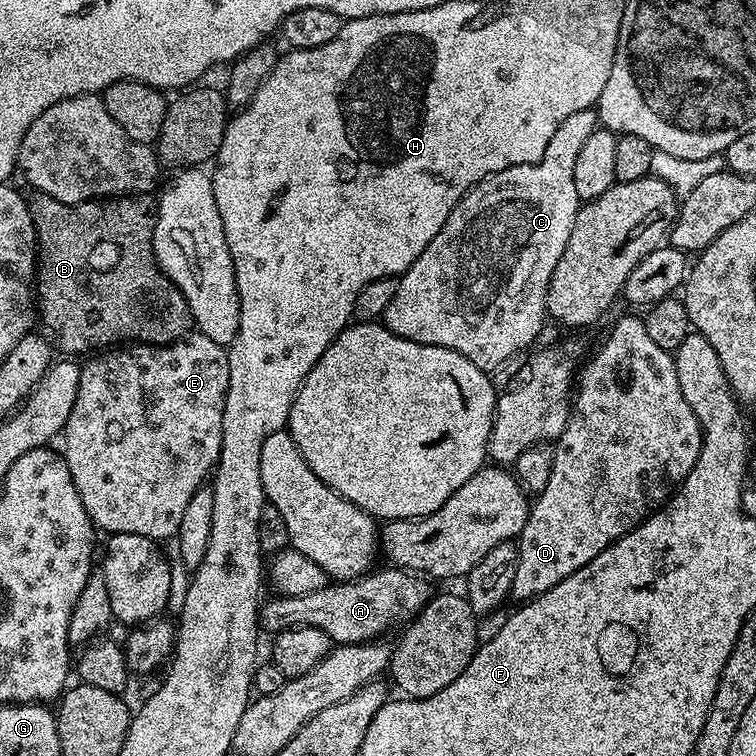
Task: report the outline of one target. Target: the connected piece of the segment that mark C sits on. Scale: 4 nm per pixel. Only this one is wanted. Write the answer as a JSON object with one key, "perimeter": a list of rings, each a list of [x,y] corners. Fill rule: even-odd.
{"perimeter":[[[592,108],[578,110],[576,114],[570,114],[570,118],[566,118],[566,122],[562,122],[562,126],[558,126],[558,130],[554,130],[554,138],[550,138],[550,146],[546,146],[546,150],[542,154],[542,158],[533,164],[515,164],[501,172],[495,172],[494,175],[486,177],[479,184],[474,185],[465,196],[460,199],[454,206],[454,210],[450,214],[450,218],[446,218],[446,222],[442,226],[442,230],[438,230],[438,234],[434,234],[434,238],[430,242],[430,246],[426,246],[426,250],[422,250],[422,254],[418,254],[418,258],[409,266],[399,277],[396,285],[396,293],[394,298],[390,298],[390,306],[386,306],[382,323],[384,327],[389,328],[394,334],[398,334],[407,340],[413,340],[419,344],[429,344],[430,346],[442,346],[454,350],[458,354],[462,354],[470,362],[474,362],[474,366],[485,370],[493,370],[499,364],[507,362],[511,356],[519,354],[523,348],[531,349],[533,347],[532,339],[540,332],[540,327],[544,324],[544,316],[546,317],[546,301],[548,299],[548,284],[552,280],[552,271],[558,264],[558,258],[562,258],[562,254],[566,250],[566,242],[571,238],[572,226],[576,211],[579,210],[582,203],[578,190],[574,190],[574,162],[578,160],[578,153],[582,150],[583,143],[586,138],[590,138],[590,134],[596,131],[598,127],[598,116]],[[532,280],[532,296],[527,292],[528,283]]]}

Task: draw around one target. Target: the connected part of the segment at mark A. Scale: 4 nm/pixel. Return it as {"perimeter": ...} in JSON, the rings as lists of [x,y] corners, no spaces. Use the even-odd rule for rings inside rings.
{"perimeter":[[[407,570],[376,571],[369,571],[354,580],[330,582],[318,590],[310,590],[310,594],[278,594],[270,600],[265,599],[257,612],[257,623],[269,634],[291,628],[317,628],[328,636],[333,645],[367,644],[375,641],[383,637],[380,636],[383,632],[390,631],[392,624],[403,625],[411,621],[434,595],[434,589],[427,584],[429,581],[423,575]]]}

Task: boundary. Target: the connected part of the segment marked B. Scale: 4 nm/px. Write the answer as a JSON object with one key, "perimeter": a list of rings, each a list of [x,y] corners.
{"perimeter":[[[33,191],[27,197],[28,209],[30,210],[30,214],[32,215],[32,221],[34,222],[34,226],[36,227],[36,250],[38,253],[38,259],[36,261],[36,274],[34,277],[34,296],[38,301],[38,316],[40,316],[44,320],[49,320],[52,323],[52,328],[56,331],[56,340],[55,343],[58,345],[60,343],[61,353],[64,354],[76,354],[72,352],[88,352],[91,353],[93,350],[104,350],[109,346],[116,346],[116,336],[121,336],[125,342],[139,342],[142,344],[170,344],[173,340],[179,340],[182,337],[186,336],[189,330],[193,327],[192,323],[192,312],[188,309],[188,303],[186,302],[186,298],[183,294],[180,293],[180,289],[176,287],[175,284],[172,283],[171,280],[168,279],[167,276],[164,275],[160,270],[159,264],[156,262],[156,256],[152,252],[152,231],[154,230],[154,226],[156,225],[156,218],[154,215],[154,200],[151,195],[148,194],[125,194],[123,196],[114,196],[111,198],[97,198],[95,200],[83,200],[82,206],[78,206],[76,204],[67,204],[66,202],[58,202],[58,198],[50,198],[50,194],[46,194],[45,192],[37,192]]]}

